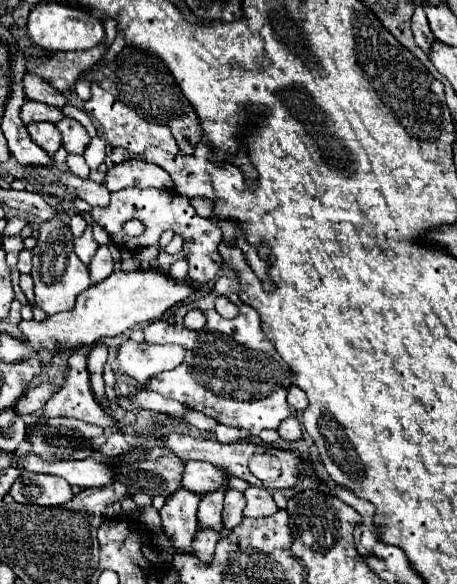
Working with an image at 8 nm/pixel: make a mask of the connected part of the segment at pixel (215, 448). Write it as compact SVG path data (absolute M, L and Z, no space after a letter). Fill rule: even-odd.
M172 433L172 435L164 437L164 447L178 453L178 457L182 457L184 461L190 461L190 459L208 461L216 467L222 467L228 475L240 477L250 485L264 487L264 483L248 471L250 457L256 455L258 451L268 451L268 447L264 447L264 445L254 445L254 443L246 443L246 441L236 441L236 443L226 445L226 443L218 443L218 441L194 439L190 435Z

